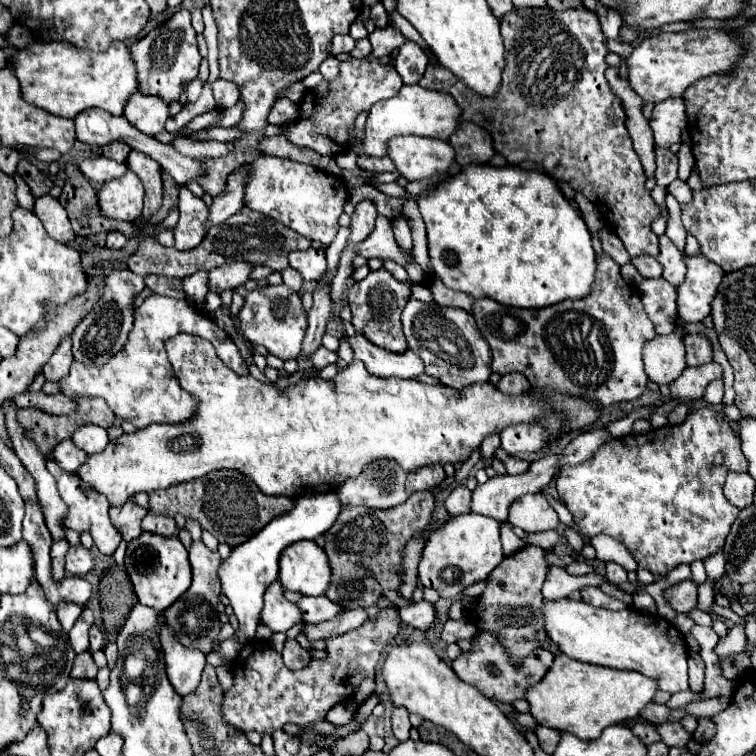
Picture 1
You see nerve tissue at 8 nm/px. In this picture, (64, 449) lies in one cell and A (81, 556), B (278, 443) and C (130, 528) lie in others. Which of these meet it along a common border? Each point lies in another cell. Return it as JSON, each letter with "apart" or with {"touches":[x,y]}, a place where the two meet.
{"A":"apart","B":{"touches":[81,464]},"C":"apart"}

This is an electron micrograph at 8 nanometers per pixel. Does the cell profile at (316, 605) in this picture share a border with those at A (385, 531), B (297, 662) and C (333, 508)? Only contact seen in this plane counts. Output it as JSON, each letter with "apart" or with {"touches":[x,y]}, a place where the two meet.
{"A":{"touches":[333,602]},"B":"apart","C":"apart"}

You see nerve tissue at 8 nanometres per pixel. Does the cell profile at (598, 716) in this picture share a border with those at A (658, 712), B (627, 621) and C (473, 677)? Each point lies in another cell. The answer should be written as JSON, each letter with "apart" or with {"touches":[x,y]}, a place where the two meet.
{"A":{"touches":[643,707]},"B":{"touches":[612,668]},"C":{"touches":[540,679]}}

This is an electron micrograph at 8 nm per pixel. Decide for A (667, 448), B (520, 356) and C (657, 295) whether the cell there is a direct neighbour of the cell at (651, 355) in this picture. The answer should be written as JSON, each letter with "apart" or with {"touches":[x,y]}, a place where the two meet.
{"A":"apart","B":{"touches":[643,360]},"C":{"touches":[665,334]}}

